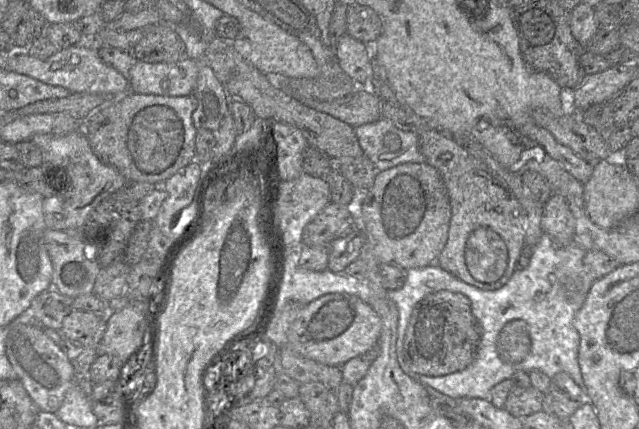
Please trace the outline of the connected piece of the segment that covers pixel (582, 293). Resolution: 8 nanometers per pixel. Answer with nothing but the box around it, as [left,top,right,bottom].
[388,234,595,400]

